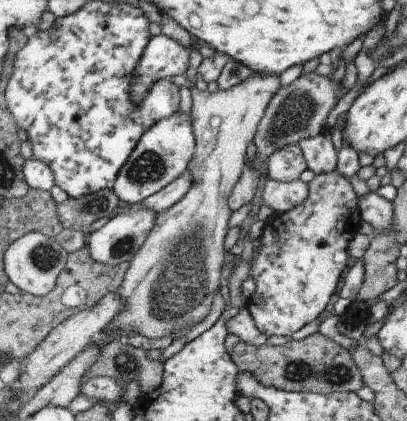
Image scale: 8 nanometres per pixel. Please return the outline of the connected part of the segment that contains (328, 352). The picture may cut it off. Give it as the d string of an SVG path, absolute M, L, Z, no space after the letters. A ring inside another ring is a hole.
M320 332L309 335L305 339L292 340L276 346L268 343L256 346L241 340L234 346L231 353L241 372L254 372L254 376L262 384L288 392L332 394L337 390L357 392L366 386L349 351Z

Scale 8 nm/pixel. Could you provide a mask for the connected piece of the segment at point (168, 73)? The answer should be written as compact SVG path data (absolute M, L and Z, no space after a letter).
M155 36L146 48L146 54L136 72L136 80L132 86L134 100L142 104L156 82L186 74L190 66L192 45L188 48L170 36Z

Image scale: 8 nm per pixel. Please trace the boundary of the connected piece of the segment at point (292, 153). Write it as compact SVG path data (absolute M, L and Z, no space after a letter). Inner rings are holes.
M298 144L278 150L274 158L270 158L269 178L288 183L300 178L307 169L306 159Z

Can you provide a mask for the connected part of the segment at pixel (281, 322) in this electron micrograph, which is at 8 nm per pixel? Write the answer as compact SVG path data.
M338 170L314 176L309 182L308 198L302 204L290 212L274 213L266 220L264 232L259 238L260 244L256 248L259 254L251 266L257 289L248 301L250 312L264 334L292 336L326 310L338 286L340 274L348 266L348 244L357 234L361 220L358 196L347 177Z

